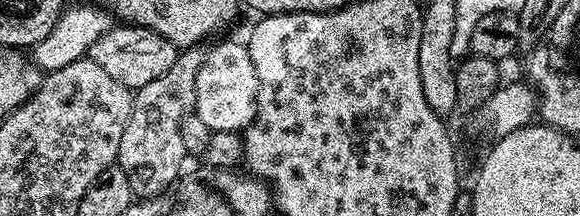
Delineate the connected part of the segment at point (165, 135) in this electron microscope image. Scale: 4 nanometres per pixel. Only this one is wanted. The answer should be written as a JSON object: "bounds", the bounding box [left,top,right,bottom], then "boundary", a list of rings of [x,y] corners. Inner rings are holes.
{"bounds":[116,47,206,198],"boundary":[[[201,47],[180,50],[170,69],[133,93],[131,119],[127,119],[116,164],[127,171],[134,198],[162,196],[166,192],[164,189],[173,180],[176,182],[186,168],[187,154],[183,147],[181,123],[195,110],[195,75],[199,75],[205,54],[206,50]]]}

